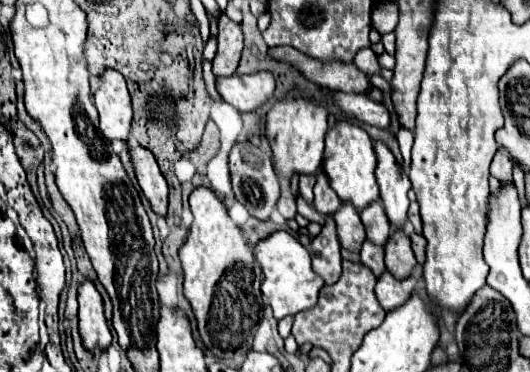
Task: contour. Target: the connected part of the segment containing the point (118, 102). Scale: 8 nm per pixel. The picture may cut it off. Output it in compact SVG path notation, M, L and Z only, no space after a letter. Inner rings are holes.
M103 70L99 74L99 88L93 94L93 102L99 112L99 126L103 136L125 142L133 118L125 78L115 70Z

